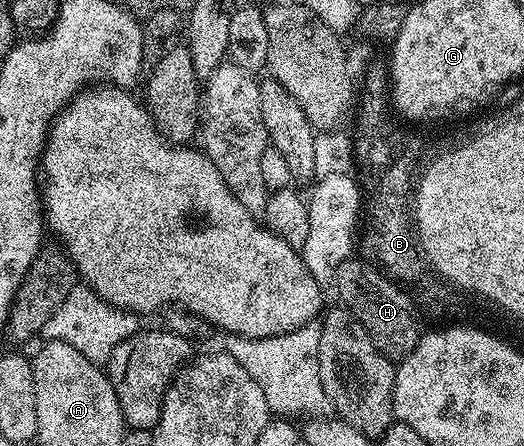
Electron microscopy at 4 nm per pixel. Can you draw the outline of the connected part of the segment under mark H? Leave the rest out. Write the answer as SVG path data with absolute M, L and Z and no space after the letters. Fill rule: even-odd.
M350 258L337 267L336 288L341 295L340 303L368 330L373 343L386 358L400 362L404 356L411 354L411 350L415 350L423 335L423 316L400 284L364 259Z

